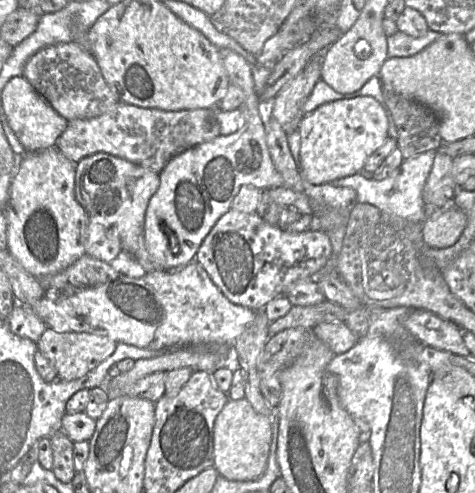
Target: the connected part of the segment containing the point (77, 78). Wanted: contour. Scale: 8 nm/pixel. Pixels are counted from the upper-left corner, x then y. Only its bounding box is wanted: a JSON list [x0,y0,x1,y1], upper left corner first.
[22,42,121,121]

